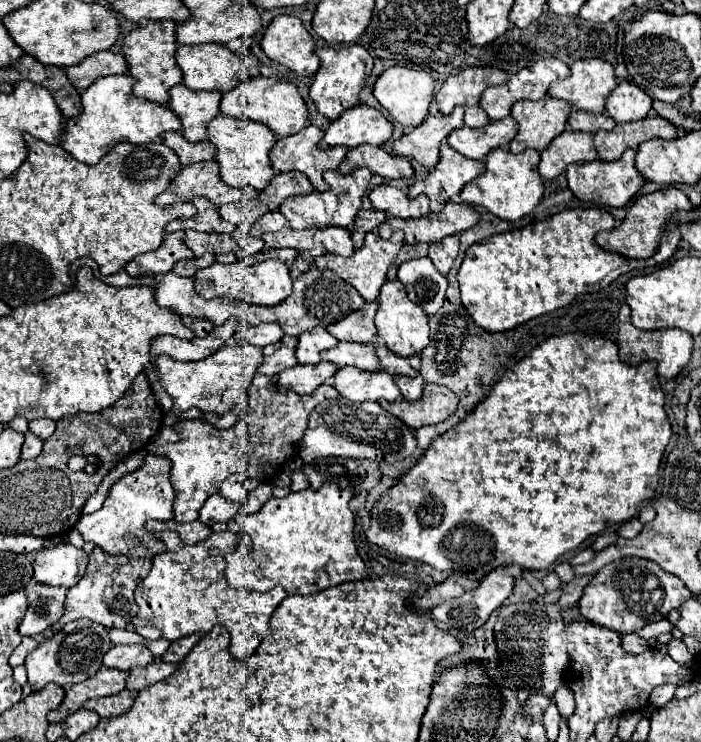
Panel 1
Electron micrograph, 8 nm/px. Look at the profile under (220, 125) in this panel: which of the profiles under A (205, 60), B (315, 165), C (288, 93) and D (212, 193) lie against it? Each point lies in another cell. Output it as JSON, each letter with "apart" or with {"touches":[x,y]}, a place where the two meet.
{"A":"apart","B":{"touches":[269,158]},"C":{"touches":[258,122]},"D":{"touches":[230,185]}}

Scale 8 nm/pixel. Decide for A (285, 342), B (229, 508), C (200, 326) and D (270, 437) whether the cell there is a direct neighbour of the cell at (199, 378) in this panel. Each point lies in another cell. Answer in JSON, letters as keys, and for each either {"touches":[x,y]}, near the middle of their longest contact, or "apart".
{"A":{"touches":[261,360]},"B":"apart","C":"apart","D":{"touches":[170,425]}}

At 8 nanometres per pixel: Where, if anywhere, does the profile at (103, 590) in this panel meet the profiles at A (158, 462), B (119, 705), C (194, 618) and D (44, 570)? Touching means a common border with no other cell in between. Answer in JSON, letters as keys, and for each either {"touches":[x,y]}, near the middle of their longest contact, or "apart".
{"A":{"touches":[121,554]},"B":"apart","C":{"touches":[135,588]},"D":{"touches":[83,572]}}

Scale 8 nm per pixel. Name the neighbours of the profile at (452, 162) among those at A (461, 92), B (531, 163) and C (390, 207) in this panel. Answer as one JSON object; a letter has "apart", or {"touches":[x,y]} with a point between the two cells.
{"A":"apart","B":{"touches":[473,179]},"C":{"touches":[427,199]}}

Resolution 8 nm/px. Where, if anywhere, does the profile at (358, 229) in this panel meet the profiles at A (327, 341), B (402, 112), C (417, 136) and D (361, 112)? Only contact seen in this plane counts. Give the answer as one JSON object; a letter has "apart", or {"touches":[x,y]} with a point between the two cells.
{"A":"apart","B":"apart","C":"apart","D":"apart"}

